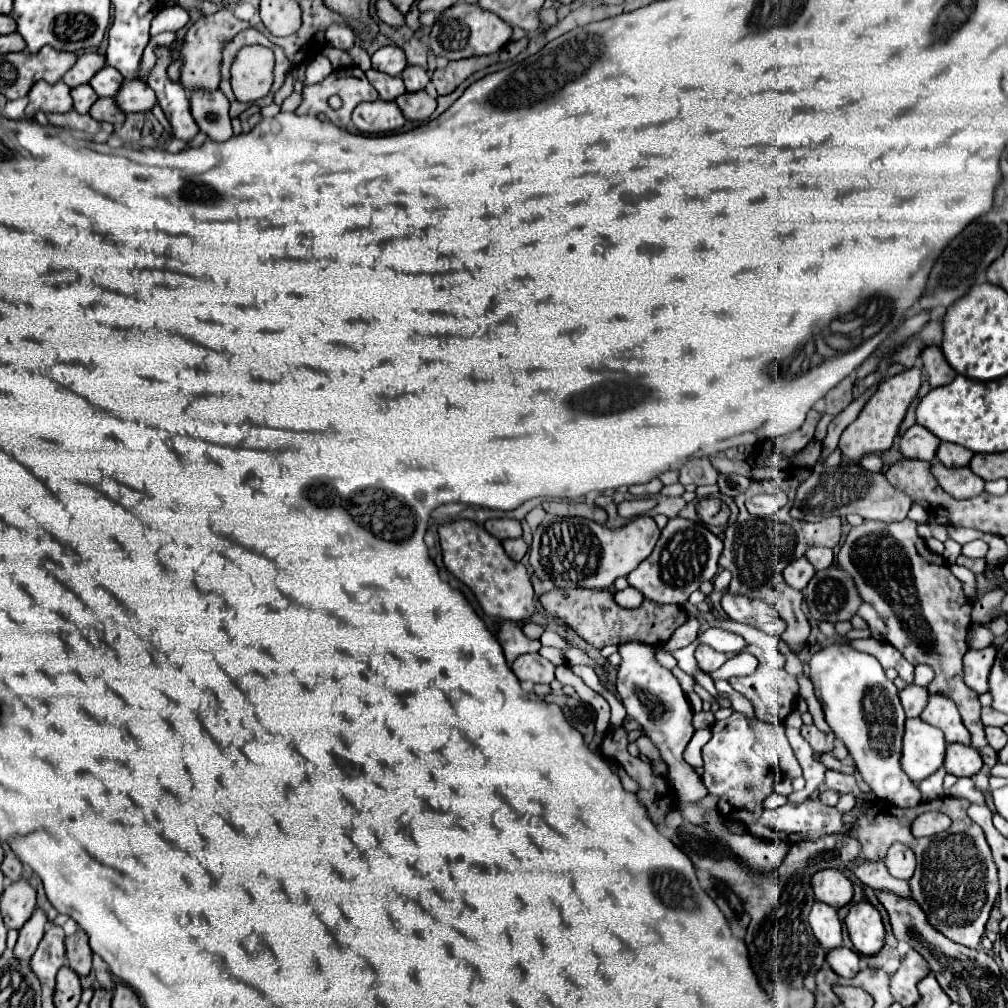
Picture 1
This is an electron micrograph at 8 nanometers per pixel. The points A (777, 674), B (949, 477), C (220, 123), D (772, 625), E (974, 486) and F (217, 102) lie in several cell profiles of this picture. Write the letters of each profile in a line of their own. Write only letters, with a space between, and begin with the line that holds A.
A
B E
C F
D

